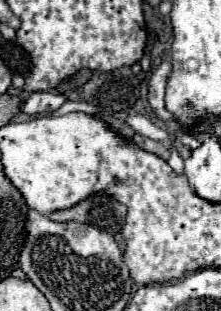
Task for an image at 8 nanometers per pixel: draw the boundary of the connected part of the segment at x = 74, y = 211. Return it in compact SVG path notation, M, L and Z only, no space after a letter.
M88 195L82 203L76 203L70 209L54 211L48 215L52 221L82 221L94 225L108 233L118 233L126 219L126 207L118 203L114 197L102 195Z

